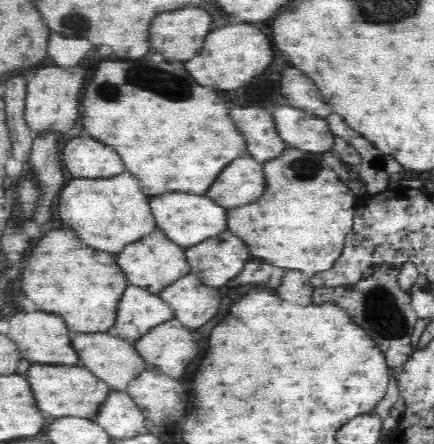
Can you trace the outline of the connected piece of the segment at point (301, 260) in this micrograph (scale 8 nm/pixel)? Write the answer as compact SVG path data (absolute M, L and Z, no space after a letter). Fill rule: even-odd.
M286 147L277 157L267 160L261 163L261 165L264 184L266 184L262 198L258 198L258 200L252 202L252 204L244 204L244 206L236 206L236 208L232 208L232 210L226 210L226 224L228 224L228 228L230 228L240 240L244 240L244 244L248 246L248 252L250 252L252 256L262 258L266 264L274 264L274 266L280 266L280 268L296 268L296 270L302 270L308 277L318 271L328 270L332 264L336 262L336 258L338 258L344 246L346 234L350 232L353 225L353 208L357 202L356 197L353 196L353 192L346 186L346 183L340 181L338 174L336 174L333 169L330 169L330 166L322 159L321 153Z

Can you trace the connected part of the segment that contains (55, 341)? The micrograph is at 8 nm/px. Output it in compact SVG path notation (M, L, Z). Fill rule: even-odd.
M40 310L34 312L16 312L8 320L8 336L15 345L21 358L42 364L76 364L77 354L68 346L68 330L62 318L46 314Z

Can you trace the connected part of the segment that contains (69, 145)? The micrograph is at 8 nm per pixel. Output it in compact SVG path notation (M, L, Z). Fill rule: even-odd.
M86 136L64 143L61 163L72 178L108 178L124 170L112 148Z

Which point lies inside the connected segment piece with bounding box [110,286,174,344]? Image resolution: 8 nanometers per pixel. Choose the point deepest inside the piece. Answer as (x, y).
(139, 311)

